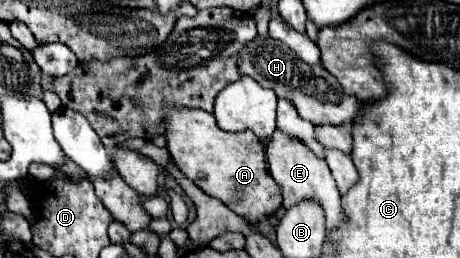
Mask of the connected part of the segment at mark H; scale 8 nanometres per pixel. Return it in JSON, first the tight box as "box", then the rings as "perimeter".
{"box":[238,35,360,125],"perimeter":[[[258,35],[250,43],[246,43],[238,53],[238,71],[242,71],[242,75],[252,77],[262,87],[276,91],[280,99],[290,101],[298,109],[298,115],[302,119],[314,125],[352,123],[360,111],[360,101],[356,97],[346,95],[340,83],[320,63],[318,65],[304,63],[294,55],[294,51],[290,51],[290,47],[272,37]]]}

